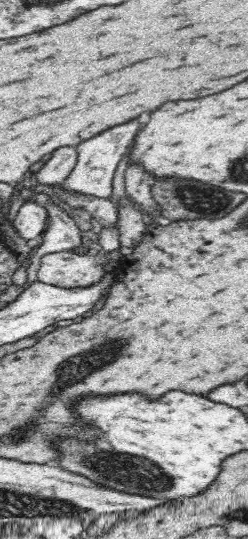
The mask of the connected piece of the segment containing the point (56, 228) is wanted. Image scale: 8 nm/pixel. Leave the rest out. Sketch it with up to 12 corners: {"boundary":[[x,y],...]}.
{"boundary":[[44,193],[36,199],[49,210],[41,246],[27,268],[37,282],[42,255],[72,252],[86,245],[82,229]]}

